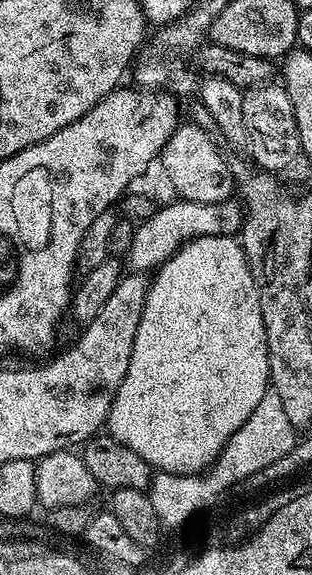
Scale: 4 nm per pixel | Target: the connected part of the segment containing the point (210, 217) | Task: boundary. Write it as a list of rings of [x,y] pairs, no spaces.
[[[172,200],[169,206],[161,205],[149,218],[143,219],[133,229],[130,248],[126,255],[126,270],[130,274],[148,274],[155,271],[168,258],[171,258],[185,242],[193,242],[202,236],[239,235],[242,229],[242,206],[239,201],[198,204]]]

